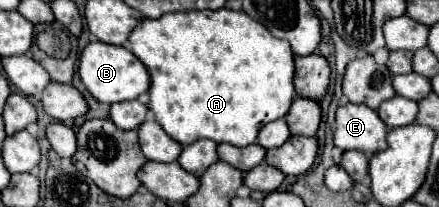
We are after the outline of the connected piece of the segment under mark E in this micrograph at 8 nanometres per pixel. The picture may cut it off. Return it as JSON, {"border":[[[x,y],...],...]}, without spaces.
{"border":[[[357,104],[339,106],[335,112],[333,142],[341,150],[359,150],[375,154],[387,148],[387,126],[375,110]]]}

